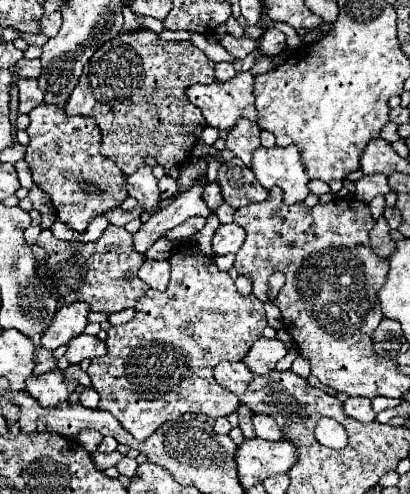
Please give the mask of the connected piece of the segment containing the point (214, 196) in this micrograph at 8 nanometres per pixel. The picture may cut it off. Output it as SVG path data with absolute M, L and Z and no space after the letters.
M208 183L206 187L204 187L204 193L202 193L202 199L206 201L206 205L212 209L212 211L216 211L220 205L222 205L222 193L220 193L220 185L218 183Z

